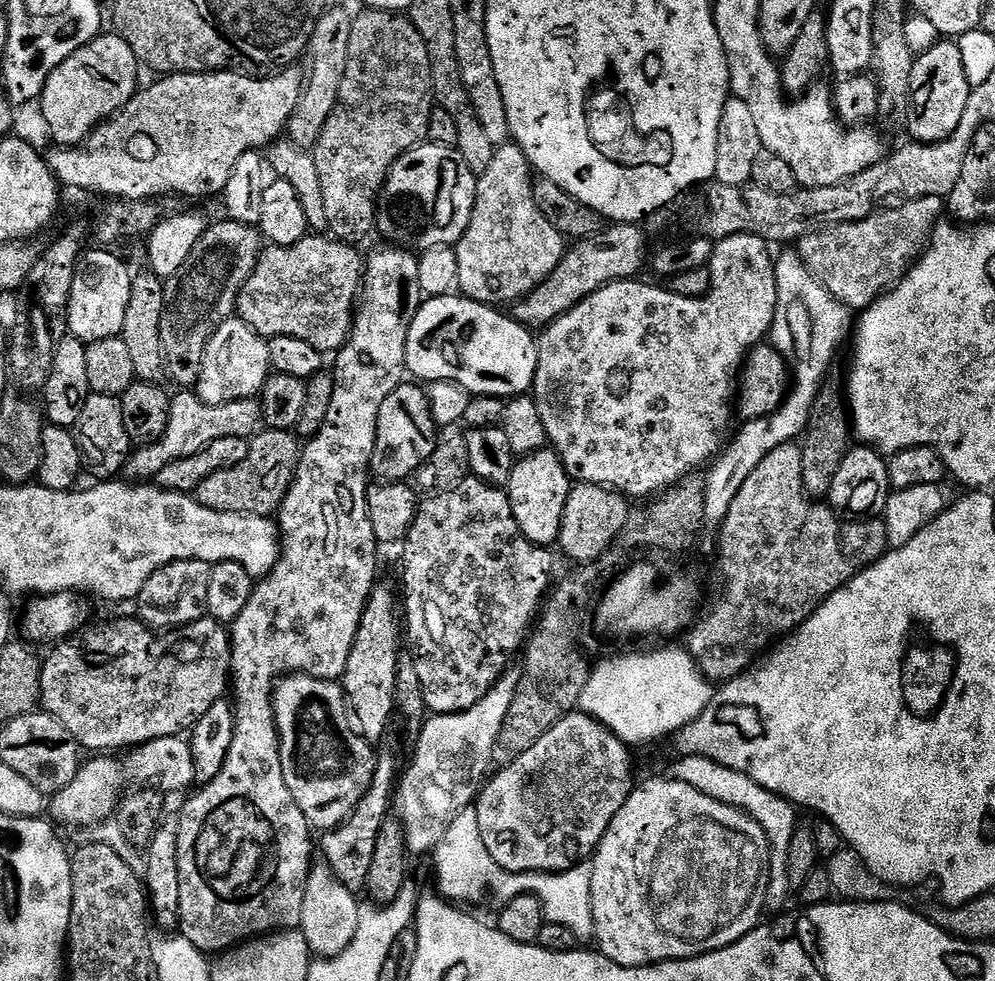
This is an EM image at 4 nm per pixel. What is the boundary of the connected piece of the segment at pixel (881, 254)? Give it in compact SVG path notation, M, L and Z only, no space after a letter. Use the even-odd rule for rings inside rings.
M942 196L906 200L897 205L897 208L873 210L858 222L821 226L798 242L800 257L810 274L850 310L866 309L896 287L900 277L906 276L919 260L946 212L946 200Z

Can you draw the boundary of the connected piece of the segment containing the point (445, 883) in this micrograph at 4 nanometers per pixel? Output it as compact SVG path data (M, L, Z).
M475 807L464 808L454 818L452 825L442 834L442 842L434 849L436 856L436 880L440 883L439 895L449 902L480 900L492 895L499 902L507 902L522 894L534 894L544 907L544 919L549 924L561 924L576 935L577 941L591 941L594 930L592 909L592 869L581 862L565 872L507 872L486 850L482 834L478 830L478 814Z

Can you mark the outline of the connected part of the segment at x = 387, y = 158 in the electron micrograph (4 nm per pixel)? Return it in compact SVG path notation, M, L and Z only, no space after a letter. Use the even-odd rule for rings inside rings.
M376 8L361 11L352 16L350 54L338 102L314 149L318 177L322 182L323 201L326 204L327 231L335 239L345 242L360 242L356 240L375 229L376 205L386 178L402 154L412 148L419 148L427 141L434 107L430 54L426 54L426 42L422 42L422 34L418 34L411 19L400 12L385 12Z

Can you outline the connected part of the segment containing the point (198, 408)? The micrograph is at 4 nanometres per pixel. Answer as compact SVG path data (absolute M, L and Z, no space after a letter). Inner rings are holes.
M180 390L177 393L172 396L170 422L166 422L166 434L162 434L162 438L158 438L152 444L137 447L129 456L128 465L123 471L123 475L129 481L151 481L170 463L198 454L204 447L210 446L220 438L248 438L261 427L260 406L255 399L207 404L200 400L195 391Z

